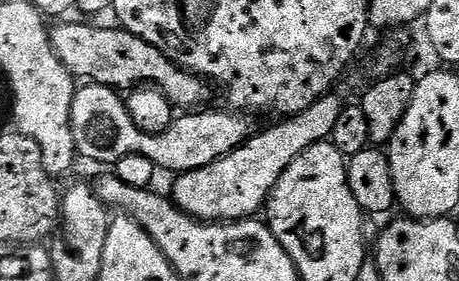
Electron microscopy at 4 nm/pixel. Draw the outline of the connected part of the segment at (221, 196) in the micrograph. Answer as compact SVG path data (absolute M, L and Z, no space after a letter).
M331 91L320 98L312 107L287 116L279 125L266 129L263 133L255 132L247 137L239 149L233 149L226 157L208 163L208 167L193 169L187 173L177 174L173 178L174 193L172 200L178 208L198 221L221 223L224 221L244 221L255 216L270 199L270 192L276 187L280 175L308 147L317 141L325 141L340 119L344 101Z

